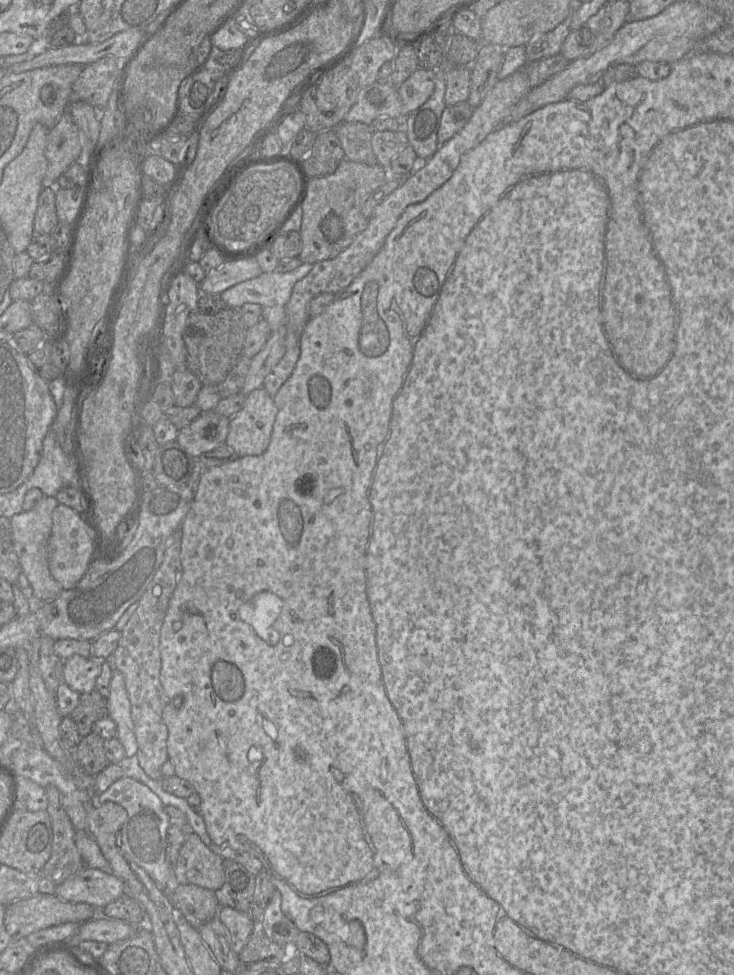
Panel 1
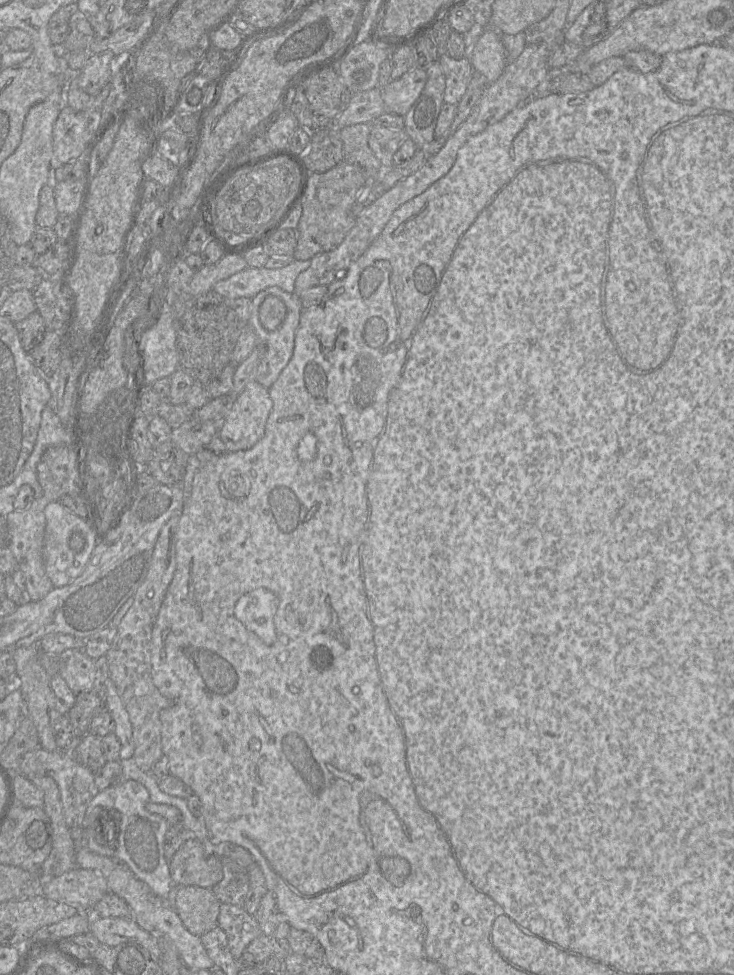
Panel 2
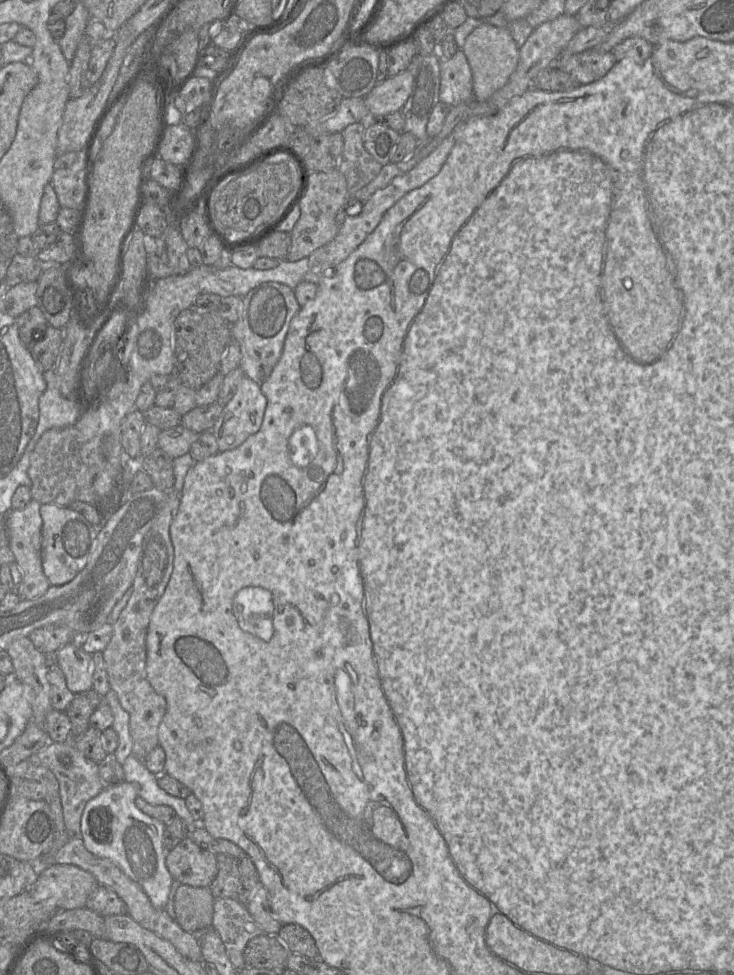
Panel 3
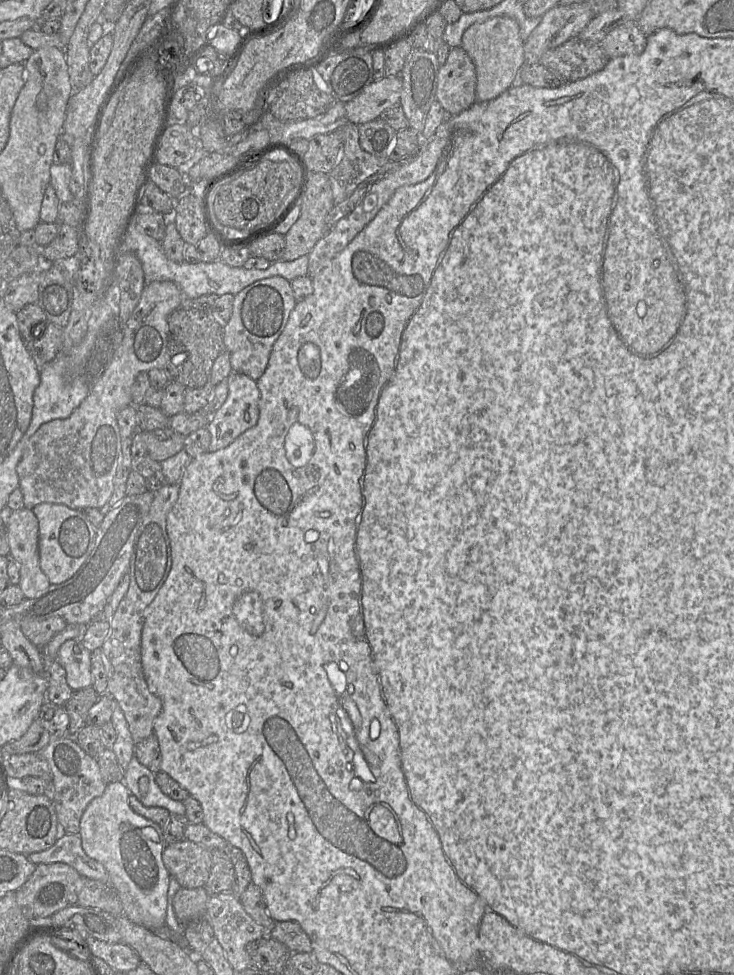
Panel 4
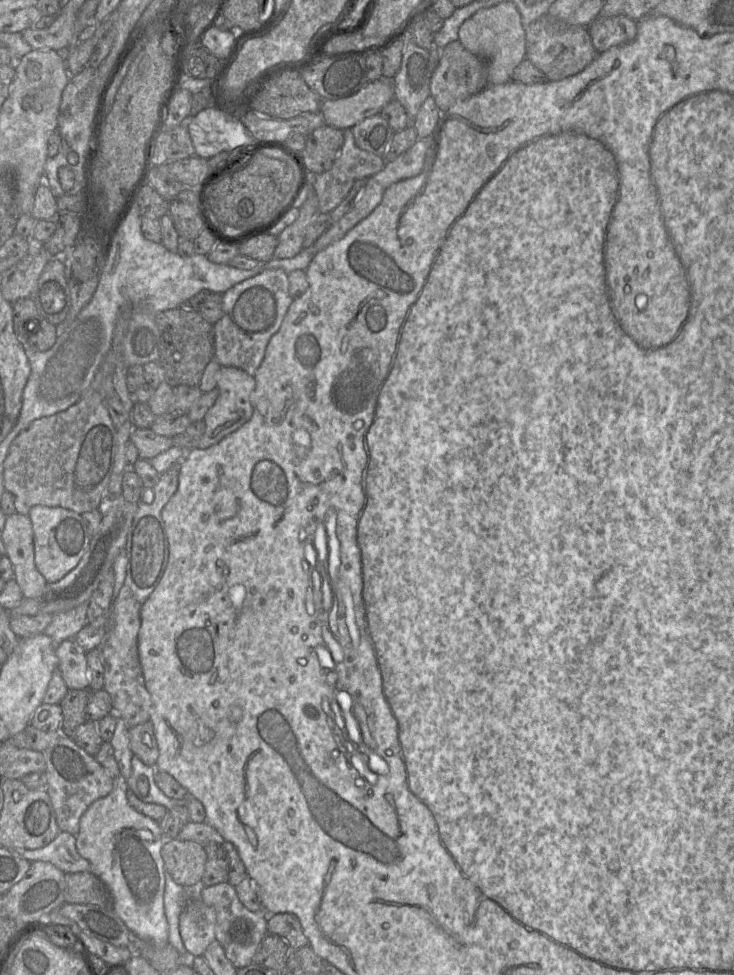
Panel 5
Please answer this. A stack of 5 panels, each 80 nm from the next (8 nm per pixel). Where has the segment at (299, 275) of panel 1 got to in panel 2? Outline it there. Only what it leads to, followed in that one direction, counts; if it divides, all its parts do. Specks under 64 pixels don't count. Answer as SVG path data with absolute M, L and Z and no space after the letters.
M294 260L279 269L247 267L227 279L217 282L213 291L226 299L245 297L250 300L260 291L269 287L278 287L288 293L293 293L298 275L309 266L310 260Z

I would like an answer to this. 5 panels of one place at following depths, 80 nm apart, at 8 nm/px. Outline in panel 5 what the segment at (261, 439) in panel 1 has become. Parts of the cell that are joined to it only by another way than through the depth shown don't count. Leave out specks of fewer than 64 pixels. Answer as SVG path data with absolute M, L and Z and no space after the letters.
M222 366L216 374L219 395L212 407L204 417L205 432L198 438L193 438L185 433L172 437L174 446L190 449L206 449L220 442L230 433L239 429L248 422L253 415L253 407L250 396L255 389L256 383L253 376L236 367Z

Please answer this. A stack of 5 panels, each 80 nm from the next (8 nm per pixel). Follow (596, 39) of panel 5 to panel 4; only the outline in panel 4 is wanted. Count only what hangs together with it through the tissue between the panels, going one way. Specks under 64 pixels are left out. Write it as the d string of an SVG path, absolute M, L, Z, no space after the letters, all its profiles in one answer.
M636 22L618 26L609 32L600 42L600 46L609 58L625 55L640 55L647 45L647 36Z

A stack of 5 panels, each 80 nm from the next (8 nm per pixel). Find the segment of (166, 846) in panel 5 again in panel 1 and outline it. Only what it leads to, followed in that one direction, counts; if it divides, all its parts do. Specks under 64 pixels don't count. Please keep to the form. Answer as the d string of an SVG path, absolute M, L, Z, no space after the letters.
M187 829L187 837L172 868L174 881L215 891L224 883L222 861L196 833Z

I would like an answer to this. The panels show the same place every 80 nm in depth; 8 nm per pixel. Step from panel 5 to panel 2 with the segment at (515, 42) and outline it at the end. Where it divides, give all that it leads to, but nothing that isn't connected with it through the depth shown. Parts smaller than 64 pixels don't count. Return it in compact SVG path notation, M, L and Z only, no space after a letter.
M485 28L467 58L473 72L481 74L488 85L494 83L508 65L502 35L495 29Z

